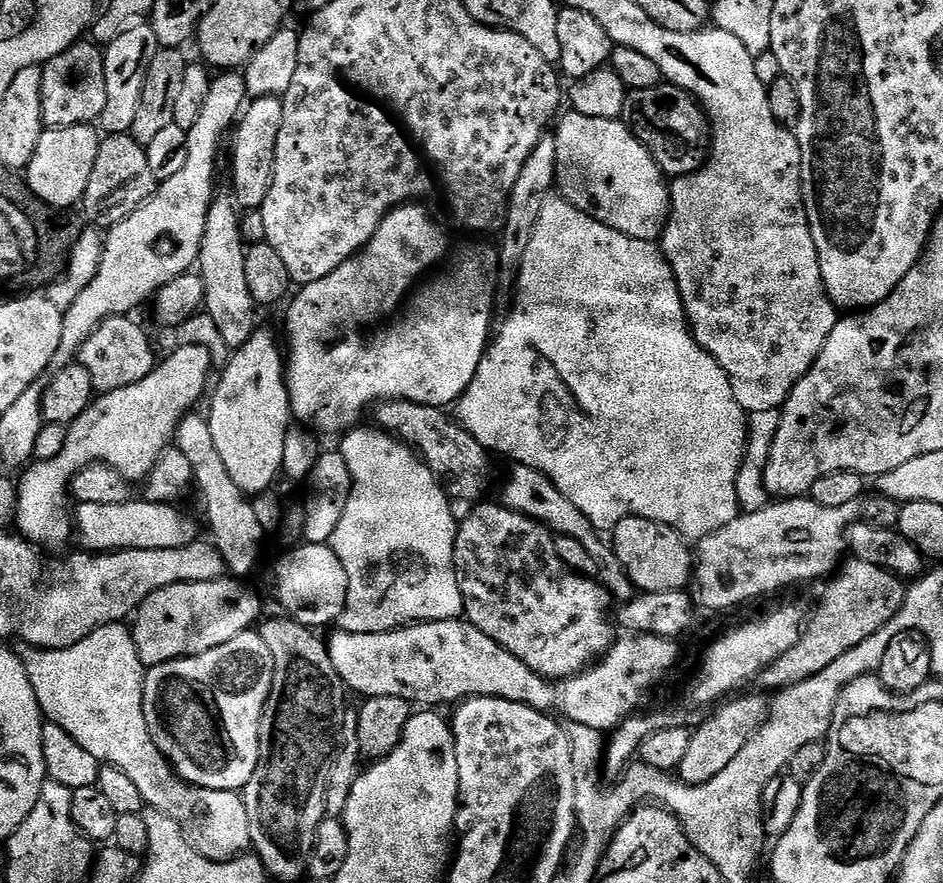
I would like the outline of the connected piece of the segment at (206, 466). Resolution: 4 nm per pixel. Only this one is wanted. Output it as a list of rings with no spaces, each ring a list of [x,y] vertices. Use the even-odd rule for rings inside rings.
[[[189,414],[184,417],[183,422],[176,427],[174,437],[174,446],[186,454],[187,461],[190,462],[192,479],[195,487],[200,487],[200,500],[204,503],[204,516],[208,519],[208,528],[212,531],[210,536],[211,543],[215,544],[216,549],[220,552],[221,558],[224,559],[225,569],[233,577],[245,578],[260,564],[260,551],[264,548],[266,534],[262,530],[262,525],[258,522],[254,514],[254,506],[251,499],[238,486],[234,486],[234,480],[226,471],[226,466],[222,463],[222,458],[218,455],[218,450],[214,446],[214,434],[210,434],[210,426],[203,415]]]

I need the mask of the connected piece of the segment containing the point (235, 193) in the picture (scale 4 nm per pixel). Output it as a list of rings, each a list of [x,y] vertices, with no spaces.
[[[278,96],[252,100],[243,109],[242,115],[231,133],[232,190],[230,192],[241,209],[259,210],[266,202],[266,194],[270,194],[270,182],[274,174],[274,154],[280,129],[276,124],[276,104],[280,100],[281,97]]]

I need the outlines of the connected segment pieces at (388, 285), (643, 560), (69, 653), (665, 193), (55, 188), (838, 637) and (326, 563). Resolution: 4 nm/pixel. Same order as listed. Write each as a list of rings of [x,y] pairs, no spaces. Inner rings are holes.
[[[409,202],[401,207],[394,208],[392,211],[386,214],[386,218],[378,226],[378,230],[372,234],[370,242],[364,248],[360,249],[352,259],[348,260],[342,266],[338,266],[338,270],[334,270],[330,274],[326,274],[326,278],[318,278],[318,282],[310,282],[303,285],[299,289],[300,292],[296,297],[291,297],[292,305],[288,308],[288,348],[286,344],[286,383],[288,385],[288,407],[291,415],[296,416],[301,425],[314,426],[317,433],[323,434],[323,432],[337,432],[337,434],[343,434],[359,425],[361,423],[360,415],[373,406],[379,405],[381,402],[387,402],[390,400],[409,400],[415,404],[425,404],[431,408],[443,408],[447,409],[449,406],[455,405],[456,401],[460,399],[460,395],[468,389],[470,382],[474,378],[474,374],[478,370],[478,366],[482,362],[485,352],[488,350],[490,343],[490,333],[492,328],[492,316],[494,317],[494,305],[496,302],[496,281],[500,275],[500,254],[495,247],[492,248],[488,244],[459,244],[456,240],[451,240],[438,225],[432,224],[432,220],[428,217],[428,212],[416,202]]]
[[[627,516],[612,529],[612,545],[625,572],[639,591],[685,589],[694,574],[694,556],[672,527],[641,516]],[[688,547],[688,548],[687,548]]]
[[[123,623],[107,624],[69,648],[62,650],[38,648],[25,653],[22,656],[24,669],[30,678],[30,686],[34,686],[40,711],[45,717],[51,723],[62,726],[62,730],[66,730],[66,734],[70,734],[70,738],[74,738],[78,746],[90,750],[90,754],[94,754],[94,758],[99,760],[101,765],[109,764],[122,770],[122,774],[128,775],[142,793],[145,805],[164,816],[169,816],[176,826],[182,829],[184,835],[188,837],[188,843],[196,851],[201,852],[206,858],[221,861],[235,860],[237,856],[251,849],[250,818],[246,818],[243,795],[240,792],[210,790],[185,784],[172,769],[172,763],[160,753],[158,746],[154,746],[154,738],[150,738],[144,713],[146,665],[140,661],[131,627]]]
[[[568,110],[559,117],[555,128],[554,135],[558,150],[556,188],[559,195],[590,218],[630,238],[659,241],[670,215],[670,184],[648,152],[648,147],[629,130],[623,119],[586,118],[586,114]]]
[[[89,124],[45,129],[39,138],[34,158],[26,169],[26,183],[37,199],[49,207],[61,210],[71,209],[70,206],[75,203],[77,205],[83,199],[85,188],[89,184],[101,139],[99,131]]]
[[[845,559],[827,584],[828,593],[821,598],[816,613],[813,616],[811,613],[800,641],[760,673],[758,684],[762,687],[783,690],[794,687],[798,682],[806,682],[806,678],[814,674],[822,674],[822,670],[837,658],[842,658],[842,654],[878,634],[878,630],[882,630],[882,626],[886,626],[886,622],[890,622],[890,618],[894,618],[904,605],[905,581],[890,570],[882,570],[882,566],[873,566],[871,562]]]
[[[301,543],[288,550],[280,560],[280,604],[285,608],[291,619],[297,620],[302,626],[313,630],[321,630],[327,624],[335,625],[344,613],[344,603],[348,593],[348,579],[346,570],[342,570],[342,562],[338,554],[328,544]]]

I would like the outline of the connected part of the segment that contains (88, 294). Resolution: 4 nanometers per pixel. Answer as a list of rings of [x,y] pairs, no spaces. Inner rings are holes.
[[[228,70],[213,79],[210,94],[206,94],[206,106],[202,106],[202,114],[198,114],[198,122],[194,122],[194,126],[188,131],[188,153],[182,170],[178,170],[174,178],[159,181],[151,198],[142,202],[142,206],[135,208],[122,222],[107,229],[103,237],[97,273],[94,274],[90,284],[78,294],[78,298],[74,299],[74,304],[64,312],[62,342],[58,342],[58,350],[52,359],[53,369],[65,368],[67,364],[73,363],[79,357],[80,348],[86,342],[86,338],[90,338],[90,334],[98,330],[102,321],[110,319],[111,316],[132,314],[139,304],[147,305],[155,297],[156,291],[166,286],[166,282],[174,282],[174,278],[184,276],[197,267],[207,212],[217,191],[215,190],[216,159],[220,156],[220,143],[223,140],[225,143],[230,129],[237,123],[245,104],[244,78],[239,71]]]

